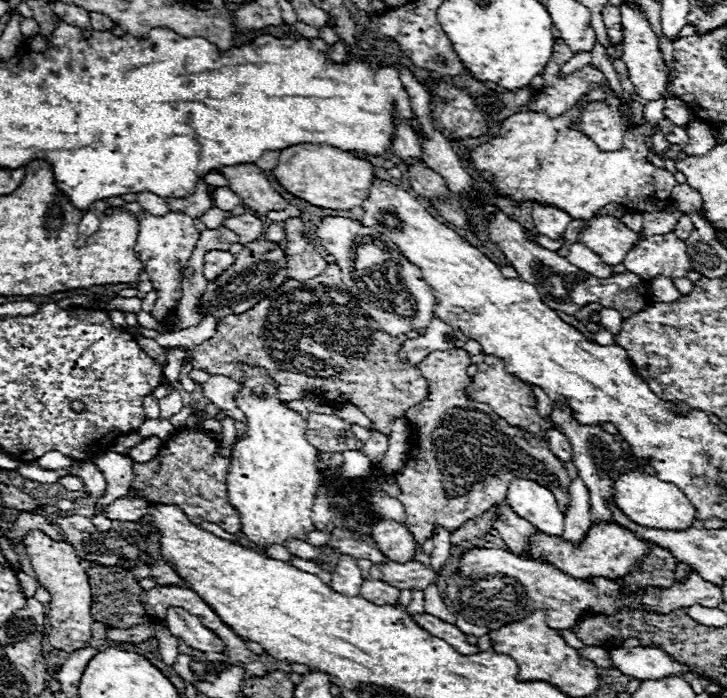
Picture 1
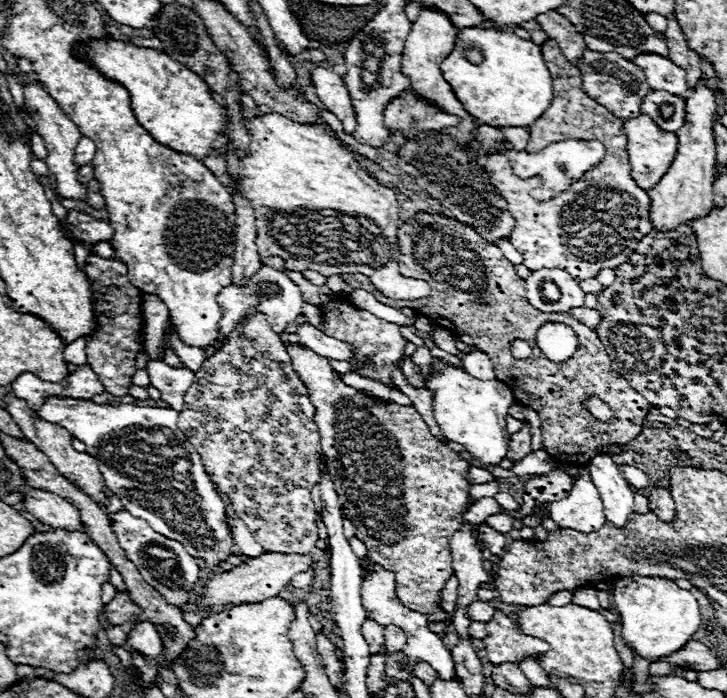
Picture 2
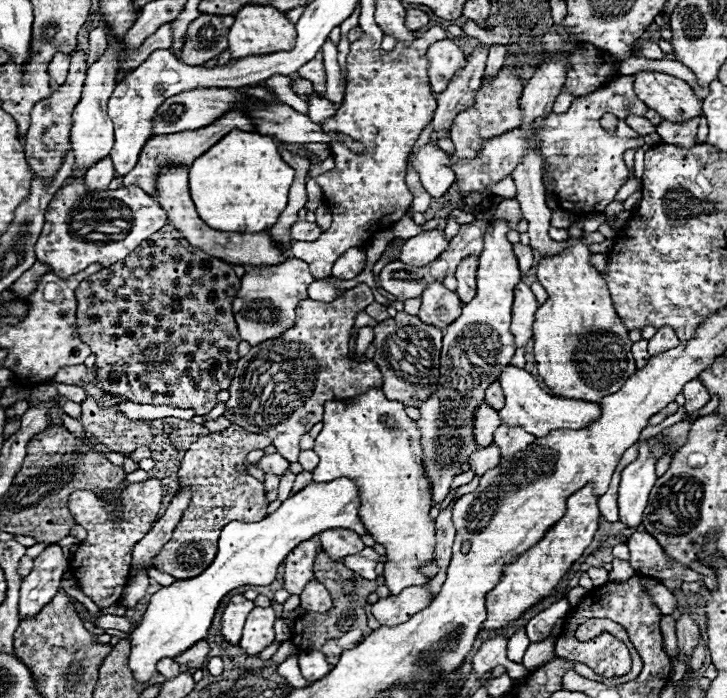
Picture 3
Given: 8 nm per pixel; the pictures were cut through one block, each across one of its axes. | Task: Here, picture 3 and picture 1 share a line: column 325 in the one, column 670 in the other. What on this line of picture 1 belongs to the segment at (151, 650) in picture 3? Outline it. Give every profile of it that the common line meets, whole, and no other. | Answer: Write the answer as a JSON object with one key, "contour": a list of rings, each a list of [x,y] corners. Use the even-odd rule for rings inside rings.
{"contour":[[[624,472],[614,482],[614,502],[632,522],[636,522],[644,528],[684,530],[684,528],[692,528],[696,524],[696,508],[688,502],[686,494],[678,486],[674,486],[670,482],[662,482],[650,474]]]}

